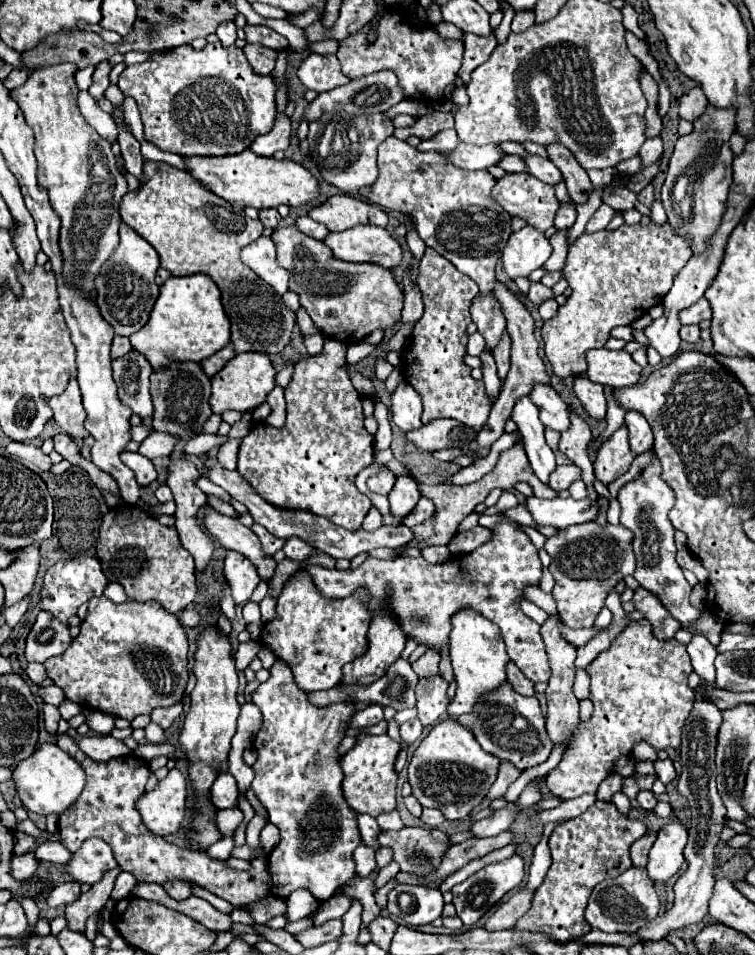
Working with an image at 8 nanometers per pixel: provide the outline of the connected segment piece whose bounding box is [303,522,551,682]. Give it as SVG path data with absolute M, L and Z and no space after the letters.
M513 522L495 526L491 542L465 556L451 558L445 564L429 564L423 556L399 556L397 560L367 558L355 570L327 570L323 566L303 568L313 576L315 586L327 598L345 598L359 586L365 586L373 598L369 604L373 616L381 608L395 612L407 636L437 650L449 644L451 616L461 608L473 608L501 628L509 658L531 682L547 682L551 676L545 644L539 634L541 626L517 608L517 600L523 598L523 586L539 584L541 580L541 558L533 542L515 528Z

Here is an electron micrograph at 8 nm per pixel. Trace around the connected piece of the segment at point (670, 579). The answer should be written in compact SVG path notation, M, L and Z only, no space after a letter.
M653 452L651 458L653 460L643 468L643 472L619 490L621 524L635 534L633 550L637 556L637 568L635 568L633 576L641 588L645 588L647 592L653 592L659 598L659 602L667 610L671 610L671 616L675 620L695 620L703 612L695 610L689 604L691 586L683 576L681 566L677 564L677 548L675 548L675 540L673 540L675 528L669 520L669 508L675 504L675 494L671 492L669 484L661 478L657 454Z

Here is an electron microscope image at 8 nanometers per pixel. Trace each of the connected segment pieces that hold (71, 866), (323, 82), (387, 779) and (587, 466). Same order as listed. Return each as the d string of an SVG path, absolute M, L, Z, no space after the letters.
M91 838L79 848L79 852L73 854L71 862L67 864L67 872L79 884L83 884L83 882L95 884L103 878L105 872L109 872L115 866L117 866L117 862L113 858L111 848L103 840Z
M311 52L297 70L299 80L315 90L315 92L327 92L341 84L347 84L347 76L343 76L339 60L335 54L315 54Z
M359 732L355 736L355 746L341 756L341 772L343 772L343 796L347 804L355 812L365 812L371 816L379 816L381 812L395 810L395 786L397 786L397 774L395 774L395 758L399 754L399 744L391 740L387 734L371 736L365 732Z
M567 406L569 412L571 412L571 428L567 432L561 434L561 442L559 442L559 450L573 462L577 464L581 470L583 470L583 482L587 487L594 485L593 478L593 466L591 466L591 460L585 452L585 446L587 442L591 440L591 430L587 426L585 420L581 420L581 416L571 408Z

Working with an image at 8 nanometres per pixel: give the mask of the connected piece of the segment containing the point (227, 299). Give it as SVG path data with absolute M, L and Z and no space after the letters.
M145 162L141 186L123 196L119 212L123 222L157 250L161 258L161 266L169 270L173 276L189 276L201 272L215 280L223 296L225 312L231 320L231 344L235 346L235 352L275 354L289 344L291 330L295 326L295 314L289 312L279 302L281 296L269 284L265 284L259 276L255 276L255 272L251 272L251 268L247 268L239 260L241 248L261 236L263 224L259 220L251 220L243 210L235 210L229 202L215 196L203 184L193 180L189 172L173 168L167 162Z

